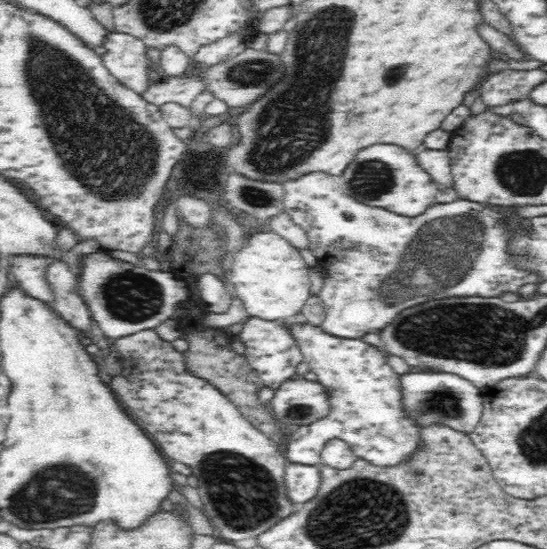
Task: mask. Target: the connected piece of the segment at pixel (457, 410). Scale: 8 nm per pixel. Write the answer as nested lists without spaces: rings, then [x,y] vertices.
[[[446,372],[404,374],[402,388],[404,388],[404,406],[408,406],[410,414],[416,414],[420,418],[420,424],[444,422],[446,426],[452,426],[454,430],[472,434],[474,426],[480,420],[482,396],[478,388],[456,374],[446,374]]]

